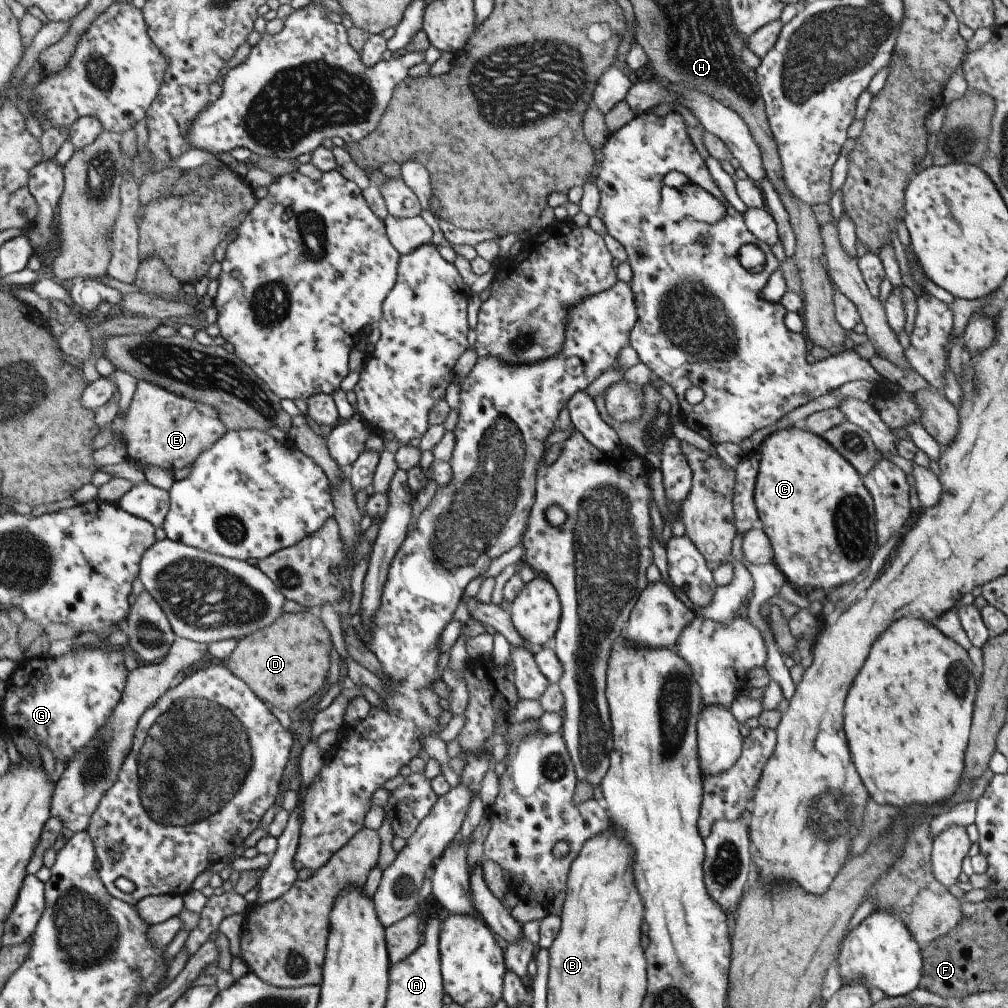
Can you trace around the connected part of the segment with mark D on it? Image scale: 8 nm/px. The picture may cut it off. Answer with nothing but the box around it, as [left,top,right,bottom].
[223,611,330,713]

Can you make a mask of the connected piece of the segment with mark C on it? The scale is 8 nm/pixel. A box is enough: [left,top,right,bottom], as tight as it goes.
[753,424,877,594]

